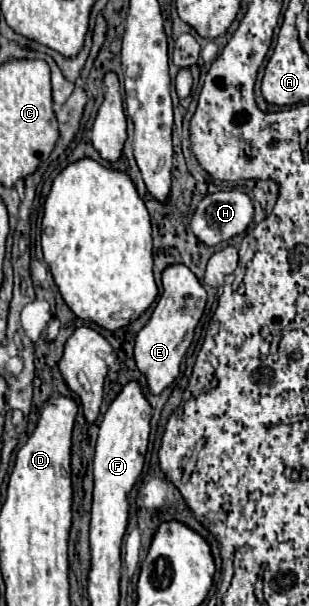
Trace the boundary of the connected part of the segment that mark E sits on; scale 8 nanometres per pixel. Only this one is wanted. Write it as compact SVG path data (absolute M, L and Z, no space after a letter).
M169 265L163 269L163 295L147 321L135 337L135 361L139 371L147 377L153 395L159 395L179 375L181 359L193 341L195 327L203 315L207 293L187 265Z

